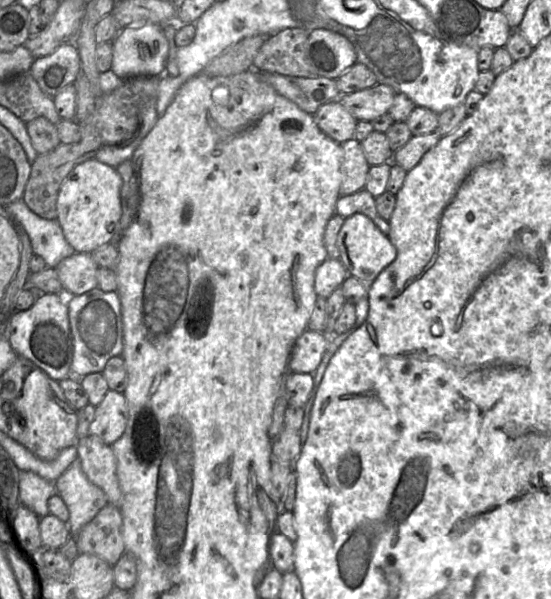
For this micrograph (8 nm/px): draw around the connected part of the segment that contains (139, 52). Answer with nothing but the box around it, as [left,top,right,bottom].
[111,23,169,79]

